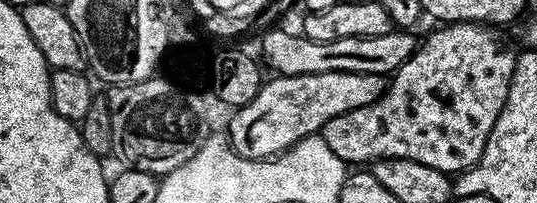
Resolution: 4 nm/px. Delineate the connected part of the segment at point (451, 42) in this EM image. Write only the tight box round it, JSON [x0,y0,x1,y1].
[321,23,516,175]

